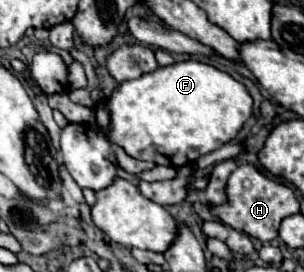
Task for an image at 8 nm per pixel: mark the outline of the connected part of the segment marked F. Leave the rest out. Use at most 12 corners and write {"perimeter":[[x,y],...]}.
{"perimeter":[[199,61],[119,83],[107,139],[181,167],[231,141],[253,99]]}

